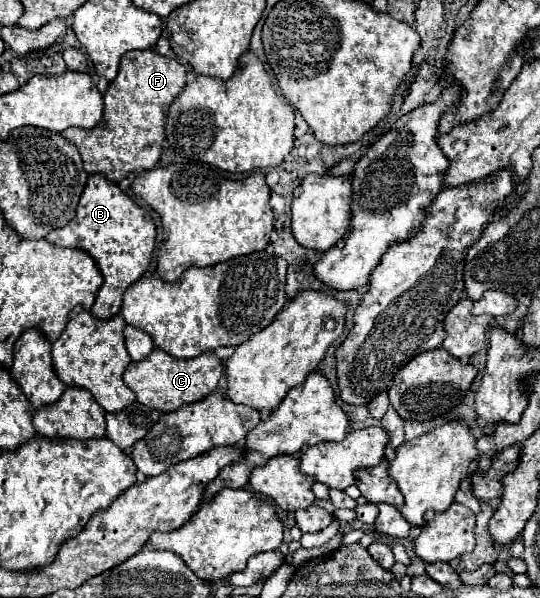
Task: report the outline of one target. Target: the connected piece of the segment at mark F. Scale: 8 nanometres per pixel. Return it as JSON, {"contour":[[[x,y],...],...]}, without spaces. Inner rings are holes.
{"contour":[[[150,49],[122,55],[120,71],[104,93],[102,121],[92,129],[70,127],[64,131],[64,137],[78,147],[86,173],[102,173],[110,181],[120,183],[132,171],[152,169],[162,155],[168,109],[184,87],[186,69],[176,59]]]}

